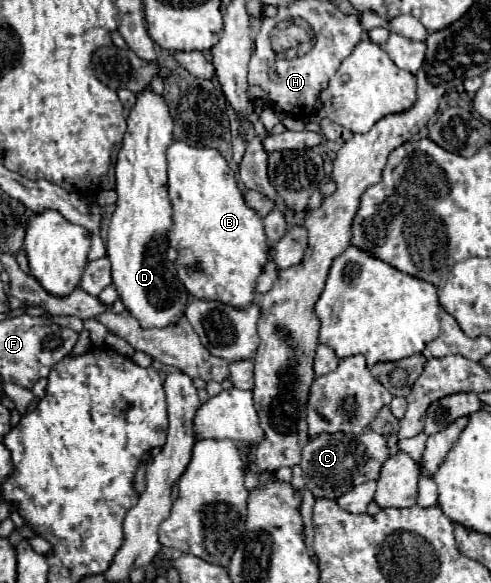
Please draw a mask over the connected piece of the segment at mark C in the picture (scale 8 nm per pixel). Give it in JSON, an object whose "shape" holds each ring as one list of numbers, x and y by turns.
{"shape":[[365,431,361,435,353,433,319,433,311,437,311,441,303,447,303,481,305,487,317,499,339,499,341,495,349,493,357,485,377,479,383,463,389,459,387,441,383,435,375,431]]}

